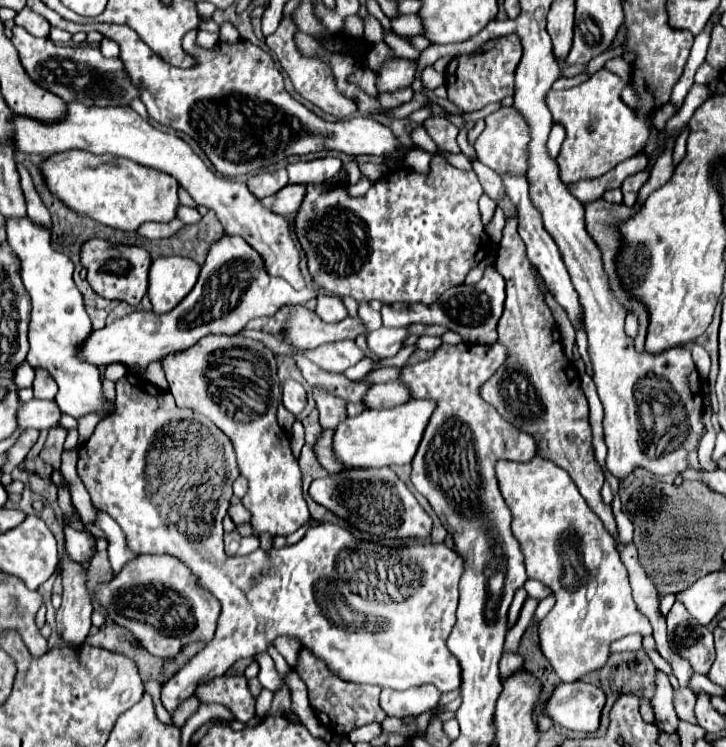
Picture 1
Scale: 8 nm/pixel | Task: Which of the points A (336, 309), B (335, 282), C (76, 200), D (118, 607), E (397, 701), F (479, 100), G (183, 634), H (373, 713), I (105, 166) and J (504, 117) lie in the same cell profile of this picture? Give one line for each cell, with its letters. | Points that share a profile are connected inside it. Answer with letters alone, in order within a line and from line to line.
A
B
C I
D G
E
F
H
J

